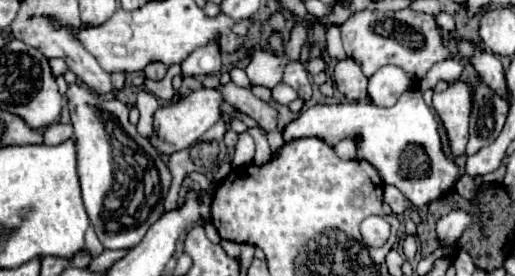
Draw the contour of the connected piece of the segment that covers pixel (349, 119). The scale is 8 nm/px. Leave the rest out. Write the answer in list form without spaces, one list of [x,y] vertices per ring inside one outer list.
[[[408,89],[392,107],[376,107],[374,103],[314,105],[304,109],[282,135],[284,141],[318,137],[332,147],[346,137],[360,137],[358,159],[372,163],[386,185],[398,187],[408,201],[416,207],[424,207],[450,193],[460,177],[460,167],[442,149],[438,127],[440,119],[436,111],[424,103],[422,93]]]

